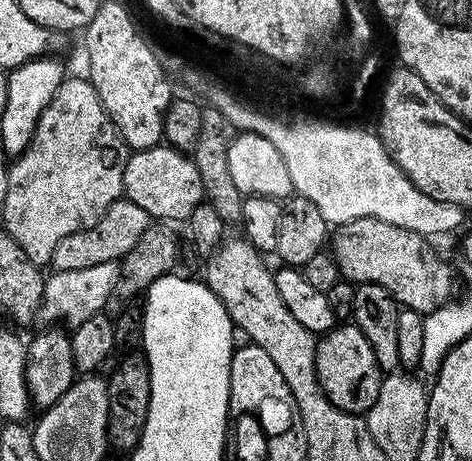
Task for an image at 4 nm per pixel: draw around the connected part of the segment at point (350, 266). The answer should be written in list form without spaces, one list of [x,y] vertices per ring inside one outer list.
[[[354,219],[336,231],[339,232],[330,236],[329,251],[335,256],[344,280],[356,285],[381,285],[381,289],[389,289],[400,308],[415,310],[422,316],[452,302],[456,291],[450,265],[433,248],[427,247],[428,240],[416,231],[380,219]]]

